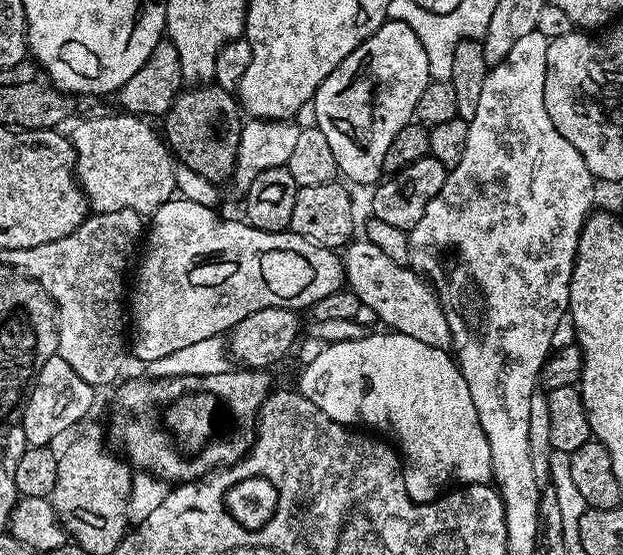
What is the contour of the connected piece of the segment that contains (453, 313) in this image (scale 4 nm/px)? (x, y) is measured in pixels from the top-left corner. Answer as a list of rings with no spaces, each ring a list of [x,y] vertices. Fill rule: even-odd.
[[[532,30],[510,48],[512,58],[503,58],[489,69],[486,80],[482,84],[482,97],[479,99],[478,112],[474,112],[474,120],[467,122],[468,135],[466,136],[466,152],[462,152],[462,160],[458,160],[456,166],[451,167],[448,179],[442,184],[442,192],[426,204],[426,212],[422,212],[422,220],[418,220],[416,226],[411,227],[408,234],[408,247],[411,250],[411,265],[421,275],[426,276],[433,290],[440,296],[440,303],[446,312],[446,324],[450,324],[450,336],[452,337],[452,350],[454,357],[464,373],[466,384],[470,388],[470,396],[474,400],[474,408],[478,412],[478,420],[482,424],[482,432],[486,432],[486,440],[490,444],[490,460],[492,461],[492,482],[495,489],[500,491],[500,498],[504,501],[504,519],[506,528],[509,526],[531,526],[535,530],[541,529],[538,518],[540,487],[534,480],[533,465],[530,464],[530,398],[531,394],[538,390],[540,370],[544,362],[552,353],[551,337],[554,328],[562,314],[568,312],[568,297],[570,296],[570,280],[574,260],[578,252],[578,240],[584,227],[584,221],[589,214],[593,213],[592,185],[594,179],[590,168],[586,168],[586,160],[554,128],[550,116],[544,107],[544,85],[546,84],[546,48],[550,39]]]

